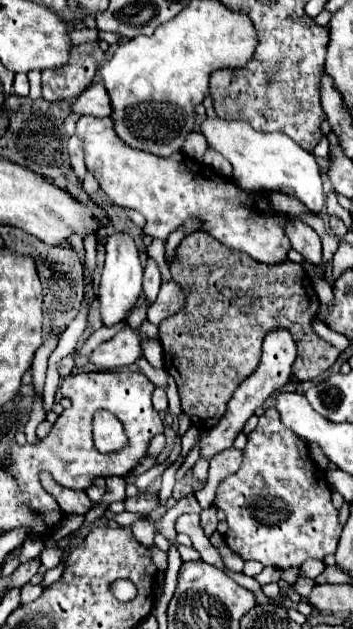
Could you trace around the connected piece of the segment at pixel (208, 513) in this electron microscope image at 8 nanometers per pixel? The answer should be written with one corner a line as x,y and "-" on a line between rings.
213,501
213,505
209,509
201,511
201,527
205,529
207,535
213,535
213,531
217,529
217,523
219,523
219,519
217,519
217,507
215,507
215,501

